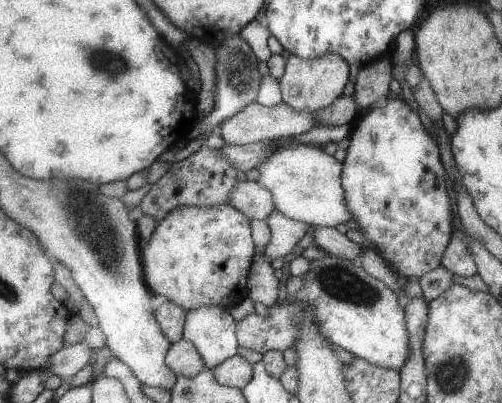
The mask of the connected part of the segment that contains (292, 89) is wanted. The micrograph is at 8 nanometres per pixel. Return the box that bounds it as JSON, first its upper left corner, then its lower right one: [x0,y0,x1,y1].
[278,53,349,112]

